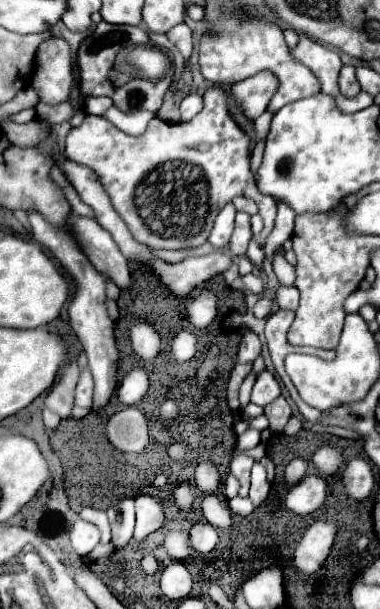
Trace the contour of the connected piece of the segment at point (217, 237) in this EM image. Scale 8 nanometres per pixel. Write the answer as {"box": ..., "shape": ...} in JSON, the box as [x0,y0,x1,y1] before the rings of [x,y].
{"box":[208,202,236,248],"shape":[[[228,202],[216,222],[214,222],[214,228],[212,228],[212,234],[208,238],[208,242],[214,246],[214,248],[226,248],[228,242],[230,242],[230,236],[232,236],[232,230],[234,230],[234,216],[236,216],[236,208],[232,202]]]}

